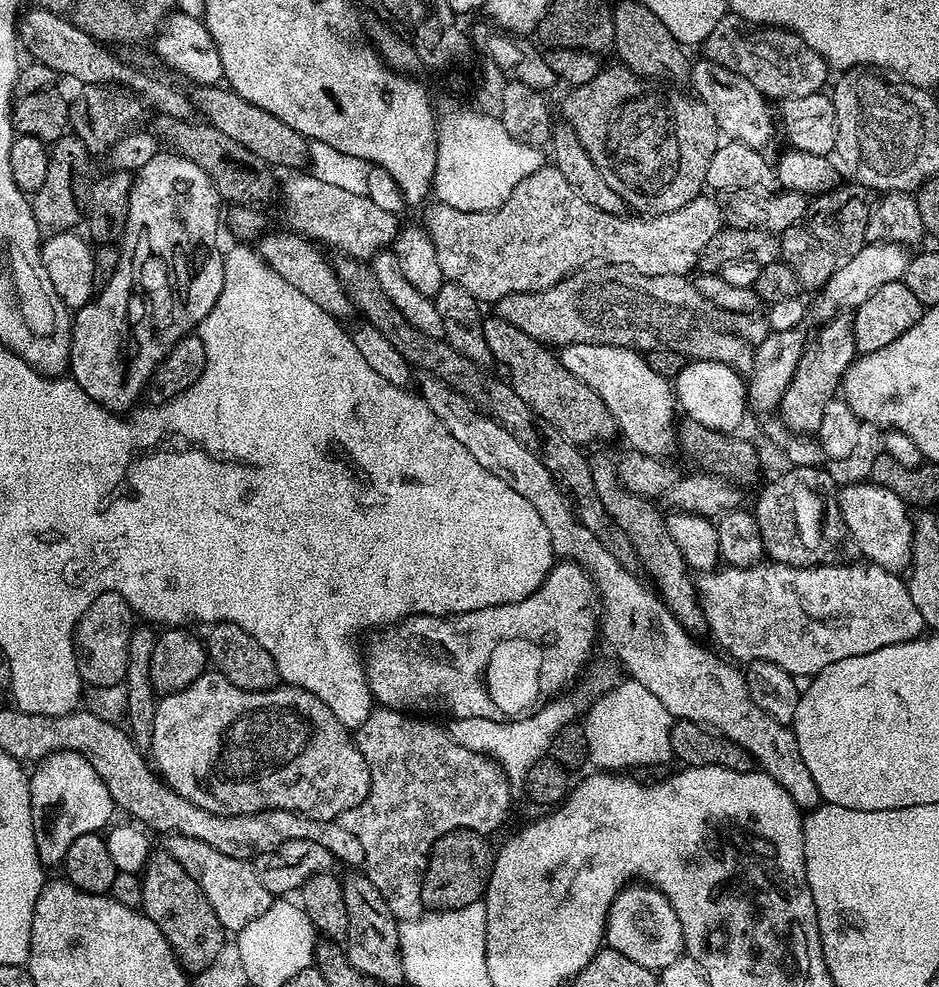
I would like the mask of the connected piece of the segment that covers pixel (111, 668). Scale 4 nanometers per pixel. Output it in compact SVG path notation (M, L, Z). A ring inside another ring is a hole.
M103 592L82 614L76 623L74 639L76 641L76 664L80 669L80 679L92 688L109 688L115 684L124 684L128 674L128 647L130 634L134 627L132 607L116 592Z

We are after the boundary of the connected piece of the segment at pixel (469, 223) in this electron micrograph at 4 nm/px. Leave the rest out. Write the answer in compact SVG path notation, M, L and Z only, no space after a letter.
M551 166L534 170L522 178L503 206L492 212L454 210L454 206L439 202L433 205L428 212L426 227L436 243L438 262L445 281L462 286L462 290L470 290L478 302L504 300L507 296L520 296L523 292L545 292L593 262L618 264L644 276L688 276L691 268L699 265L700 255L706 251L710 238L719 232L726 220L721 205L717 201L715 204L708 194L695 196L686 202L686 206L673 212L645 216L606 214L606 210L590 206L590 202L586 202L586 198L582 198L582 194L578 194L566 178L562 178L562 170Z

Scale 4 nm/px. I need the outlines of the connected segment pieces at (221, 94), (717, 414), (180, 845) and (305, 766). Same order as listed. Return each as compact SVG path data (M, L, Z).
M200 86L195 91L196 93L191 93L190 96L195 111L201 112L204 115L201 117L207 123L213 124L218 130L222 130L222 134L234 138L234 142L238 142L238 146L246 146L246 150L250 150L250 154L262 158L273 169L292 168L288 170L300 170L303 169L300 168L303 164L305 167L309 163L309 141L302 134L298 134L298 130L294 130L294 126L286 126L286 122L282 122L282 118L270 114L270 110L262 110L262 106L254 106L254 102L246 102L246 98L242 98L227 86Z
M692 360L685 363L682 374L674 381L676 403L689 420L702 422L710 430L735 433L744 420L746 380L736 369L713 360Z
M172 834L167 840L166 851L178 858L178 862L182 862L182 870L202 886L202 894L210 898L210 906L214 906L214 914L218 914L218 922L225 933L239 934L254 922L254 918L258 918L258 914L266 914L274 894L258 882L258 874L249 861L230 858L230 854L222 854L220 850L214 850L214 846L206 846L206 842L198 842L189 836Z
M209 670L201 674L197 680L190 682L186 690L170 692L159 697L154 714L154 730L152 731L152 746L150 749L154 768L162 777L165 784L169 784L182 798L202 806L218 816L254 816L258 812L266 812L269 808L281 808L291 812L300 812L311 820L336 820L344 815L346 810L361 804L372 785L370 770L366 766L366 758L362 758L362 750L358 750L355 735L334 718L334 710L322 702L322 698L314 698L305 688L295 688L292 684L284 684L275 688L268 688L265 692L251 692L234 686L221 672Z

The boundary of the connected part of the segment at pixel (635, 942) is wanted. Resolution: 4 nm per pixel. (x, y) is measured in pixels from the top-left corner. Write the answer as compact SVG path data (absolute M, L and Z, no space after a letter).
M632 882L620 889L608 911L604 939L607 947L618 950L618 954L626 954L638 966L653 970L670 966L670 962L685 955L682 926L678 914L674 914L674 906L656 887L643 882Z

